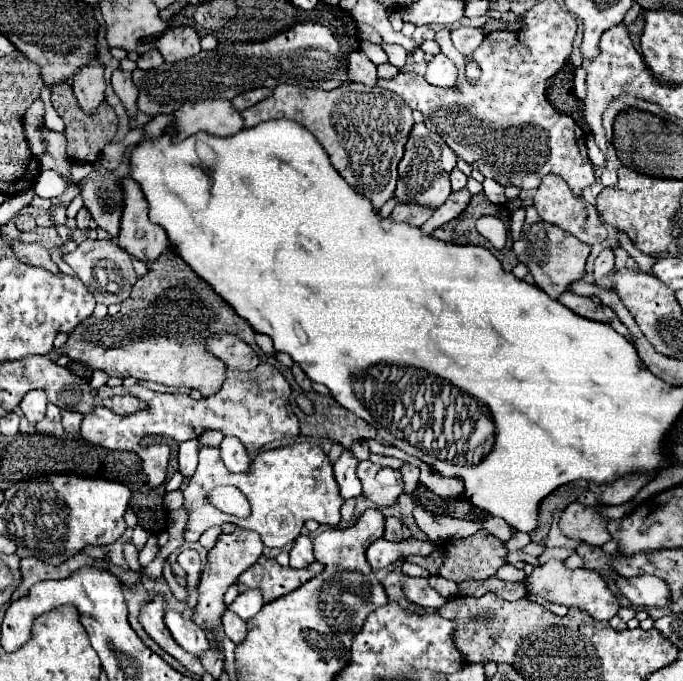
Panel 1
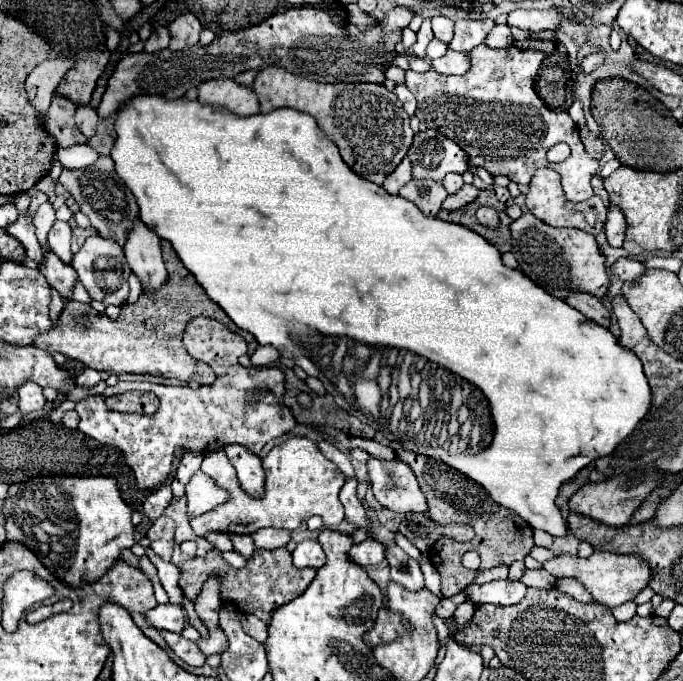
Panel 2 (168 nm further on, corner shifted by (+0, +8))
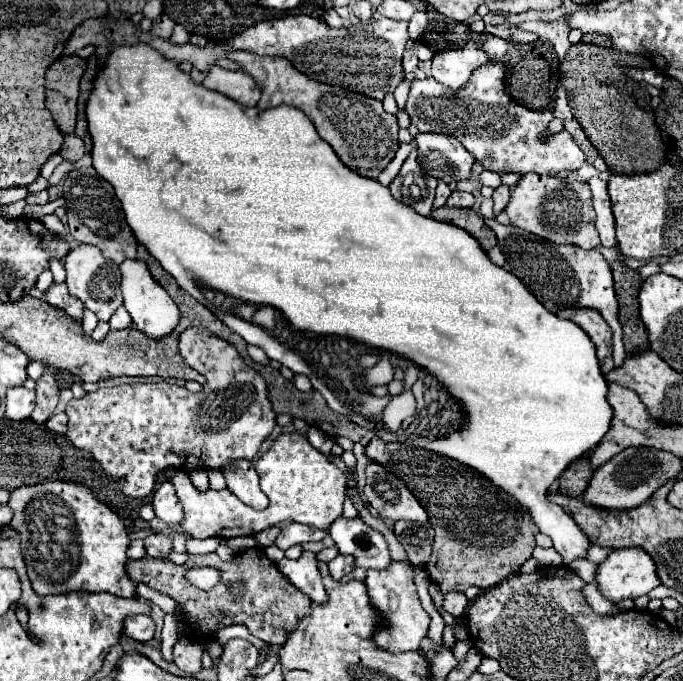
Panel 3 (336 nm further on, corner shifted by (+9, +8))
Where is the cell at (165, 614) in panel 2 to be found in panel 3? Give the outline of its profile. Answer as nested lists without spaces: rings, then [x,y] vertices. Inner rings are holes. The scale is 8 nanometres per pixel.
[[[128,616],[128,620],[124,620],[124,634],[128,634],[134,640],[142,640],[148,642],[154,638],[156,634],[156,624],[150,616]]]

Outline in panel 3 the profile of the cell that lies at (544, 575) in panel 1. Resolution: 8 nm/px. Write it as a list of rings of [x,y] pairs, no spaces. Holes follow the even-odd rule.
[[[642,548],[612,550],[596,568],[596,584],[604,598],[620,602],[638,598],[660,584],[652,558]]]

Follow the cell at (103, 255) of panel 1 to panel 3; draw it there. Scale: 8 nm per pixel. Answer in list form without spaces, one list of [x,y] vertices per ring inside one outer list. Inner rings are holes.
[[[80,244],[68,252],[68,256],[64,258],[64,268],[66,268],[66,284],[72,296],[76,296],[88,310],[92,310],[98,316],[98,320],[110,320],[114,310],[122,306],[118,266],[112,264],[112,260],[106,260],[96,246]]]

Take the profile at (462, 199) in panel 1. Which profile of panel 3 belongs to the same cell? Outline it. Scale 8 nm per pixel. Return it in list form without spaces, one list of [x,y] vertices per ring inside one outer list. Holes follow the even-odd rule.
[[[454,190],[446,202],[448,206],[456,206],[456,208],[472,208],[474,204],[474,196],[470,192],[460,192],[460,190]]]

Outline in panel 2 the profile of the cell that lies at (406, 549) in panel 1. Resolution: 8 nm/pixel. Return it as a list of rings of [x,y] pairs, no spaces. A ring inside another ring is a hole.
[[[369,538],[369,540],[363,540],[361,544],[355,544],[355,546],[349,550],[347,558],[349,558],[351,562],[363,566],[363,568],[367,568],[367,566],[377,566],[377,564],[381,564],[381,562],[385,560],[385,550],[383,550],[381,542]]]

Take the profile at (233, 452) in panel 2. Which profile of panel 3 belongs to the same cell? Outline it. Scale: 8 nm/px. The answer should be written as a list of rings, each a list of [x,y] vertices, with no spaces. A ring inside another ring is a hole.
[[[236,460],[232,464],[226,464],[222,468],[222,474],[226,478],[228,490],[246,506],[254,510],[264,510],[268,506],[268,498],[258,486],[258,474],[248,460]]]

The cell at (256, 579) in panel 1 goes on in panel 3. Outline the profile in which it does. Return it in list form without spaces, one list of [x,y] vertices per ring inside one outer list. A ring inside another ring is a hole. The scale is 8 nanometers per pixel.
[[[260,548],[242,550],[230,562],[222,562],[216,554],[188,556],[188,562],[184,566],[146,556],[140,560],[128,560],[126,570],[134,582],[144,582],[184,606],[190,616],[188,626],[196,640],[200,640],[200,634],[202,638],[212,640],[216,634],[210,632],[218,632],[220,628],[230,624],[244,624],[256,638],[280,646],[286,640],[286,632],[290,632],[296,622],[306,616],[306,612],[310,612],[308,596],[292,586],[290,580],[280,574],[276,564],[270,562]],[[194,566],[214,566],[222,570],[222,580],[210,592],[204,592],[184,578],[184,572]]]

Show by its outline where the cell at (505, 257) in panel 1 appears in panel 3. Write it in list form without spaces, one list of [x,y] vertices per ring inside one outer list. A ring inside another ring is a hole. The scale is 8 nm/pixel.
[[[442,206],[442,208],[434,208],[432,218],[440,220],[440,222],[452,222],[454,226],[458,228],[464,228],[466,232],[470,232],[478,242],[480,246],[488,252],[490,248],[496,246],[496,236],[494,232],[490,232],[490,228],[484,224],[482,216],[476,214],[474,210],[470,208],[450,208],[450,206]]]

